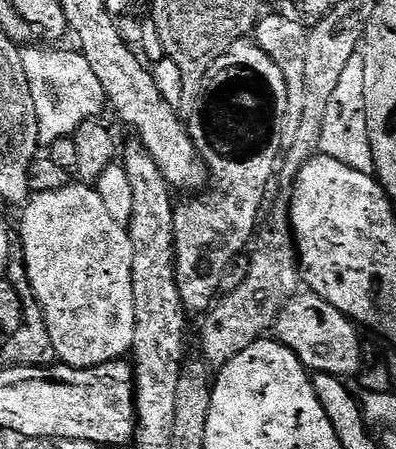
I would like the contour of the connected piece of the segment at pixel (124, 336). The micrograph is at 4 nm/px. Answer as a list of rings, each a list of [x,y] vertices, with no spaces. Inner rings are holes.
[[[71,184],[54,192],[40,192],[25,203],[20,235],[27,261],[28,276],[32,288],[48,324],[48,336],[52,336],[52,348],[57,361],[63,366],[83,370],[99,366],[129,355],[136,336],[136,304],[128,292],[128,279],[132,272],[132,240],[129,229],[123,223],[112,220],[104,200],[90,184]],[[101,274],[110,277],[111,298],[101,298]]]

